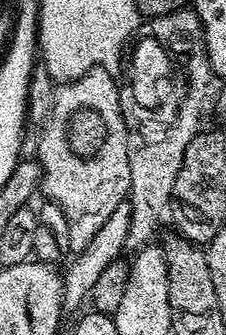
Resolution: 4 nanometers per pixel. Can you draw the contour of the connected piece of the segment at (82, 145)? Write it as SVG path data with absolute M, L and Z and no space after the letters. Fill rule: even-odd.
M103 68L88 70L80 78L65 81L55 91L54 105L50 117L41 125L42 137L38 140L36 159L42 165L42 182L40 192L49 203L59 204L66 210L68 218L68 234L70 240L85 242L104 226L108 214L116 210L127 199L130 191L130 175L128 174L128 142L124 118L120 110L119 81Z

